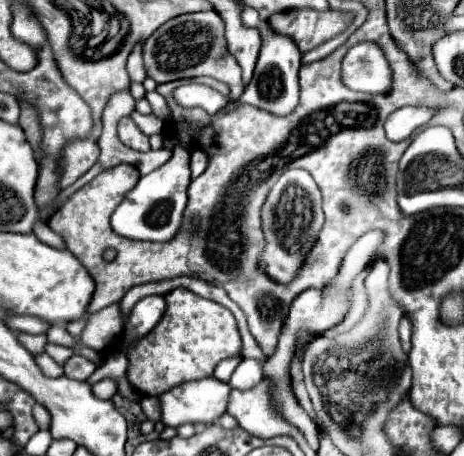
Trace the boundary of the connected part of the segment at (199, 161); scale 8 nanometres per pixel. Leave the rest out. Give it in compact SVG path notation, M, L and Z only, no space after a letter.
M197 148L190 153L190 175L192 179L196 179L206 169L208 164L208 157L204 151Z

